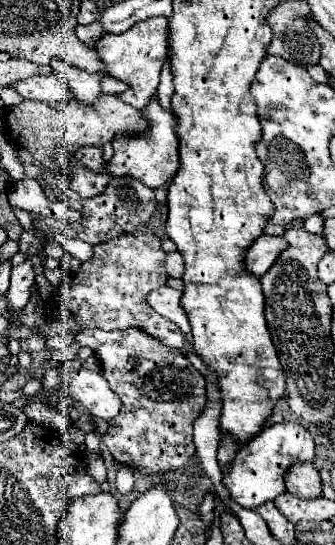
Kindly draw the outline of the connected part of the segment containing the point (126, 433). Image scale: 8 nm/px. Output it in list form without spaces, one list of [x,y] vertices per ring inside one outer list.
[[[138,328],[104,332],[104,330],[82,330],[76,336],[80,346],[90,346],[102,366],[102,376],[108,380],[110,388],[120,396],[122,410],[120,414],[108,424],[108,432],[102,436],[110,454],[124,464],[134,466],[144,474],[166,474],[182,468],[194,454],[192,442],[192,424],[198,414],[202,414],[206,406],[206,382],[204,376],[186,360],[180,350],[172,350],[162,342],[150,338]]]

